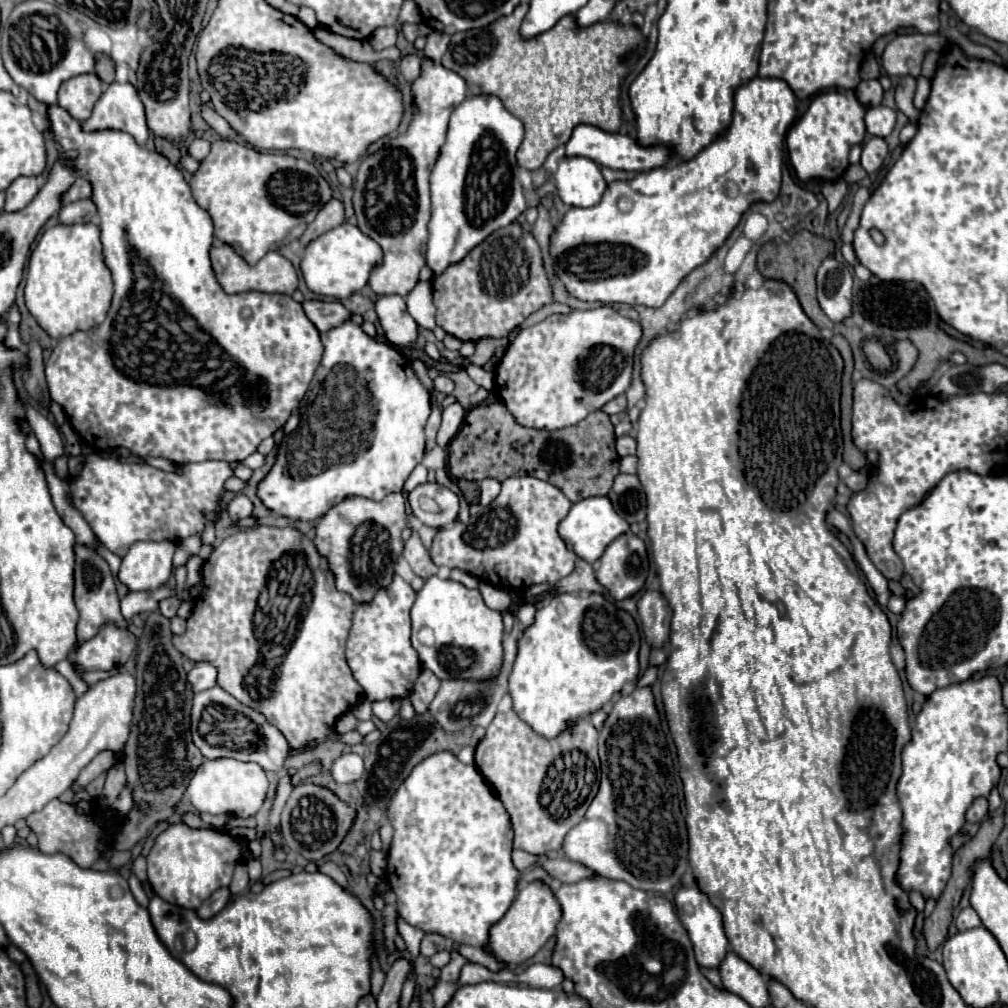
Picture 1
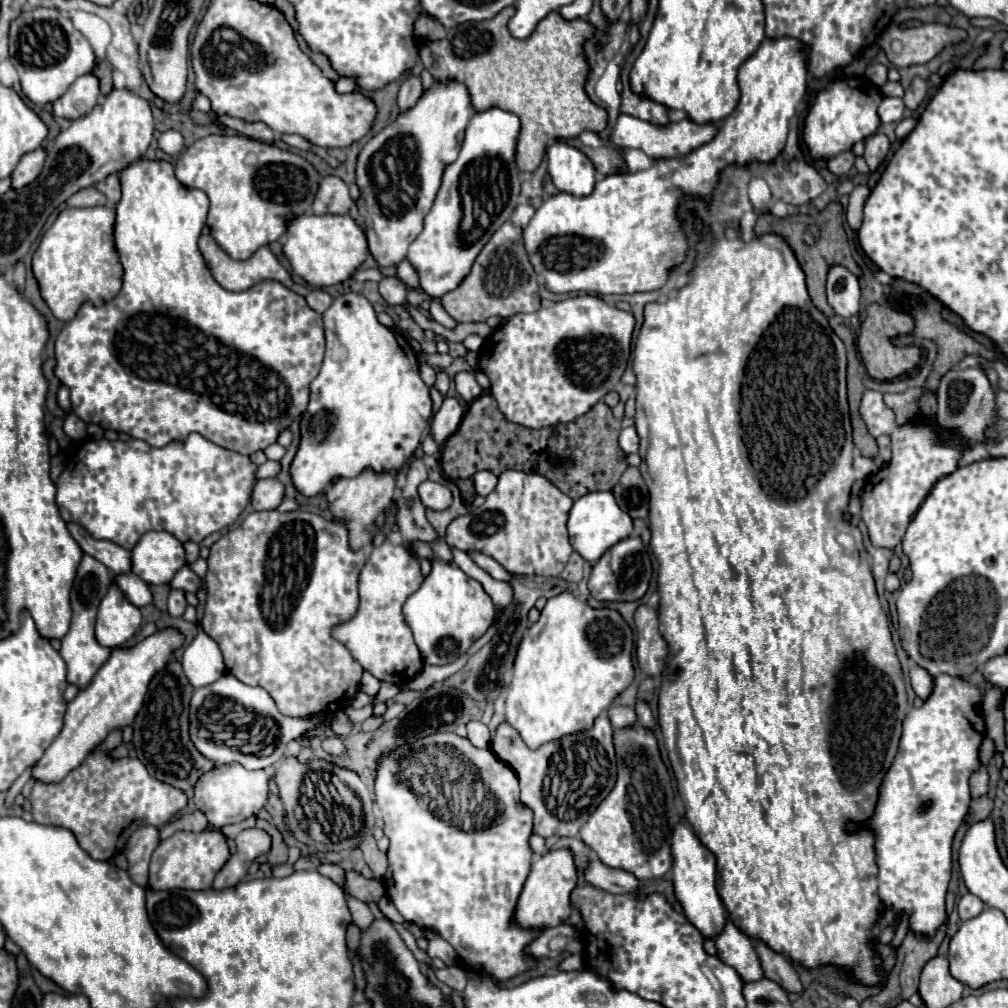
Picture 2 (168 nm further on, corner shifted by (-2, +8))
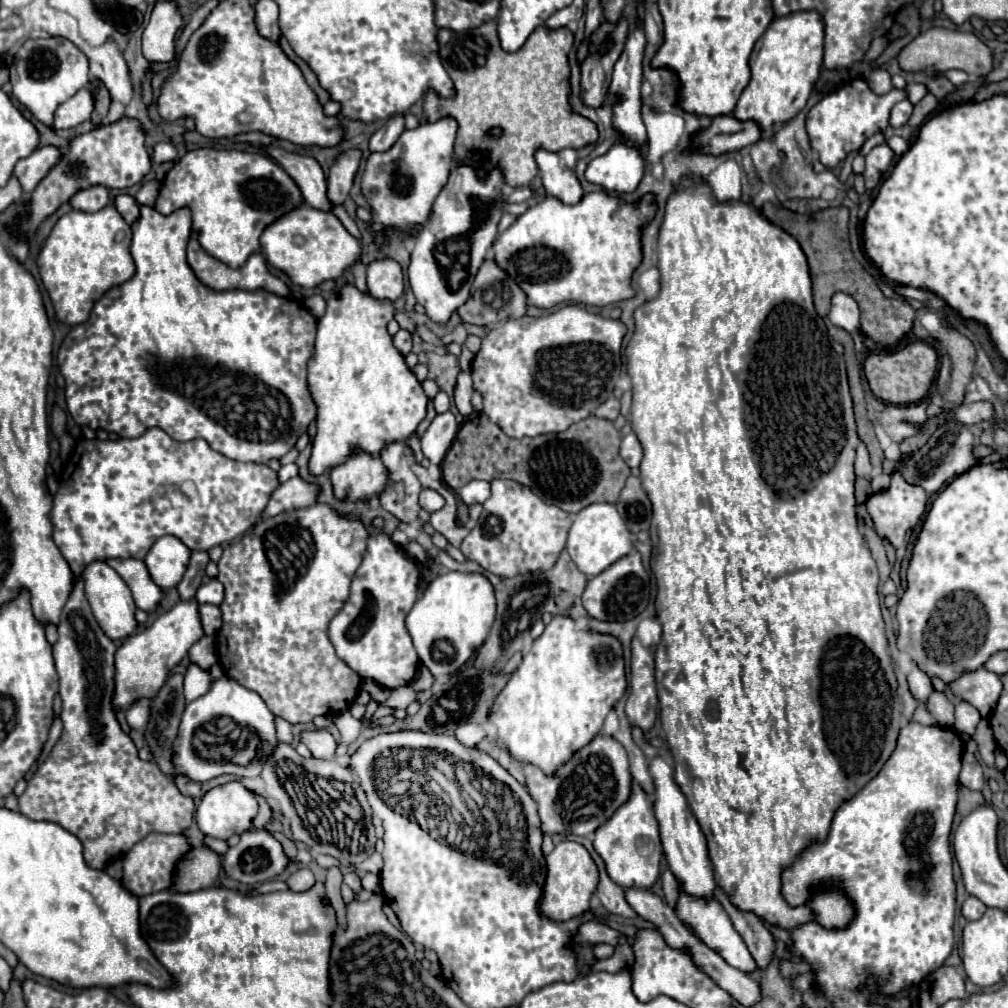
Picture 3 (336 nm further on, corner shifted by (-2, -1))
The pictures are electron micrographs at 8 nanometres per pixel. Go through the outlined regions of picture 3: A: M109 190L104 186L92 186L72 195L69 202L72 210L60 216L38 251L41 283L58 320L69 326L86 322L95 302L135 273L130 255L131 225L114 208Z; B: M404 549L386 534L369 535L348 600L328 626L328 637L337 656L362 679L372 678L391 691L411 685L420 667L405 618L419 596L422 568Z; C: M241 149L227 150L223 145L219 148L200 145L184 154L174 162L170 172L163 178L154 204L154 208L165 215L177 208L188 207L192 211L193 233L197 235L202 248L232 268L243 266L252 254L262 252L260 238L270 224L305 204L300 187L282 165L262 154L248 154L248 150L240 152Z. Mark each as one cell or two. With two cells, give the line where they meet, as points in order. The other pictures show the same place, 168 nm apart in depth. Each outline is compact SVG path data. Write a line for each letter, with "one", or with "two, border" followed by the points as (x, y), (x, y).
A: two, border (110, 203), (92, 212), (72, 209)
B: one
C: one

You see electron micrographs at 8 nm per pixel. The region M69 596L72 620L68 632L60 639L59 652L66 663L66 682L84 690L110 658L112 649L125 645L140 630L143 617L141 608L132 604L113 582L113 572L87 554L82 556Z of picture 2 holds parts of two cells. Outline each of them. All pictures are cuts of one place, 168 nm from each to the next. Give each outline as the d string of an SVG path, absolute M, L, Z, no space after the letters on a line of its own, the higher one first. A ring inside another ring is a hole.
M83 554L77 569L75 583L70 591L70 606L72 620L68 632L60 639L60 656L66 663L66 682L79 690L88 688L98 669L102 667L112 654L111 647L100 645L95 636L95 622L97 619L100 600L108 592L108 586L113 582L113 572L92 556Z
M112 582L98 607L95 622L97 641L111 649L125 645L140 630L143 624L141 615L141 608L132 604L118 584Z

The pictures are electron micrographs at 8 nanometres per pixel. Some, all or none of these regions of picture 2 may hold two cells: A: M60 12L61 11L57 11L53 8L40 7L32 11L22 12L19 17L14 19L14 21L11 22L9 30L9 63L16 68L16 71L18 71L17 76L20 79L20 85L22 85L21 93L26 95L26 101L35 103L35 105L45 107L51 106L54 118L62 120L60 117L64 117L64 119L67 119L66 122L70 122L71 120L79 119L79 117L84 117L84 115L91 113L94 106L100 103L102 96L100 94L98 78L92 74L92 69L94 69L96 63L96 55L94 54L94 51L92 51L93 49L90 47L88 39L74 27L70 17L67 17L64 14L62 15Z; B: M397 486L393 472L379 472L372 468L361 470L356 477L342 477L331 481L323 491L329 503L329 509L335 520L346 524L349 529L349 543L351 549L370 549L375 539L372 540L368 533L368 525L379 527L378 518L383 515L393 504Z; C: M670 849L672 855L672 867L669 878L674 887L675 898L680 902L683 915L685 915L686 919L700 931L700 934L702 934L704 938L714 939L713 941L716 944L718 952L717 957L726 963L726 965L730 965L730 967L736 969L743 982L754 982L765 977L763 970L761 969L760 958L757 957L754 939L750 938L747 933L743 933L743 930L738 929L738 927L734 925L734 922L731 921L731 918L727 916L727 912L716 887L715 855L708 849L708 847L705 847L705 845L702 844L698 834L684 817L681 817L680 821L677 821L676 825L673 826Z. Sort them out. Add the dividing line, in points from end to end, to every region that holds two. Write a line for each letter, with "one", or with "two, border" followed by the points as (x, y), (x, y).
A: two, border (91, 72), (81, 75), (51, 106)
B: one
C: two, border (727, 916), (724, 919), (724, 924), (712, 937)

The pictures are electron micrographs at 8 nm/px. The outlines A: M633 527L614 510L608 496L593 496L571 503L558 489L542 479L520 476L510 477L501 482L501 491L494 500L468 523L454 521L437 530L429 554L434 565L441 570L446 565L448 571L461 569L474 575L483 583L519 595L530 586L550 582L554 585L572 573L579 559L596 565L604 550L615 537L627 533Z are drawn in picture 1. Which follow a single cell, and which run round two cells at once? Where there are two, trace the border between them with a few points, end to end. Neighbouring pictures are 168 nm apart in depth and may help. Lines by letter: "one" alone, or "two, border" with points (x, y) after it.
A: two, border (573, 504), (557, 524), (556, 530), (563, 542), (579, 558)

